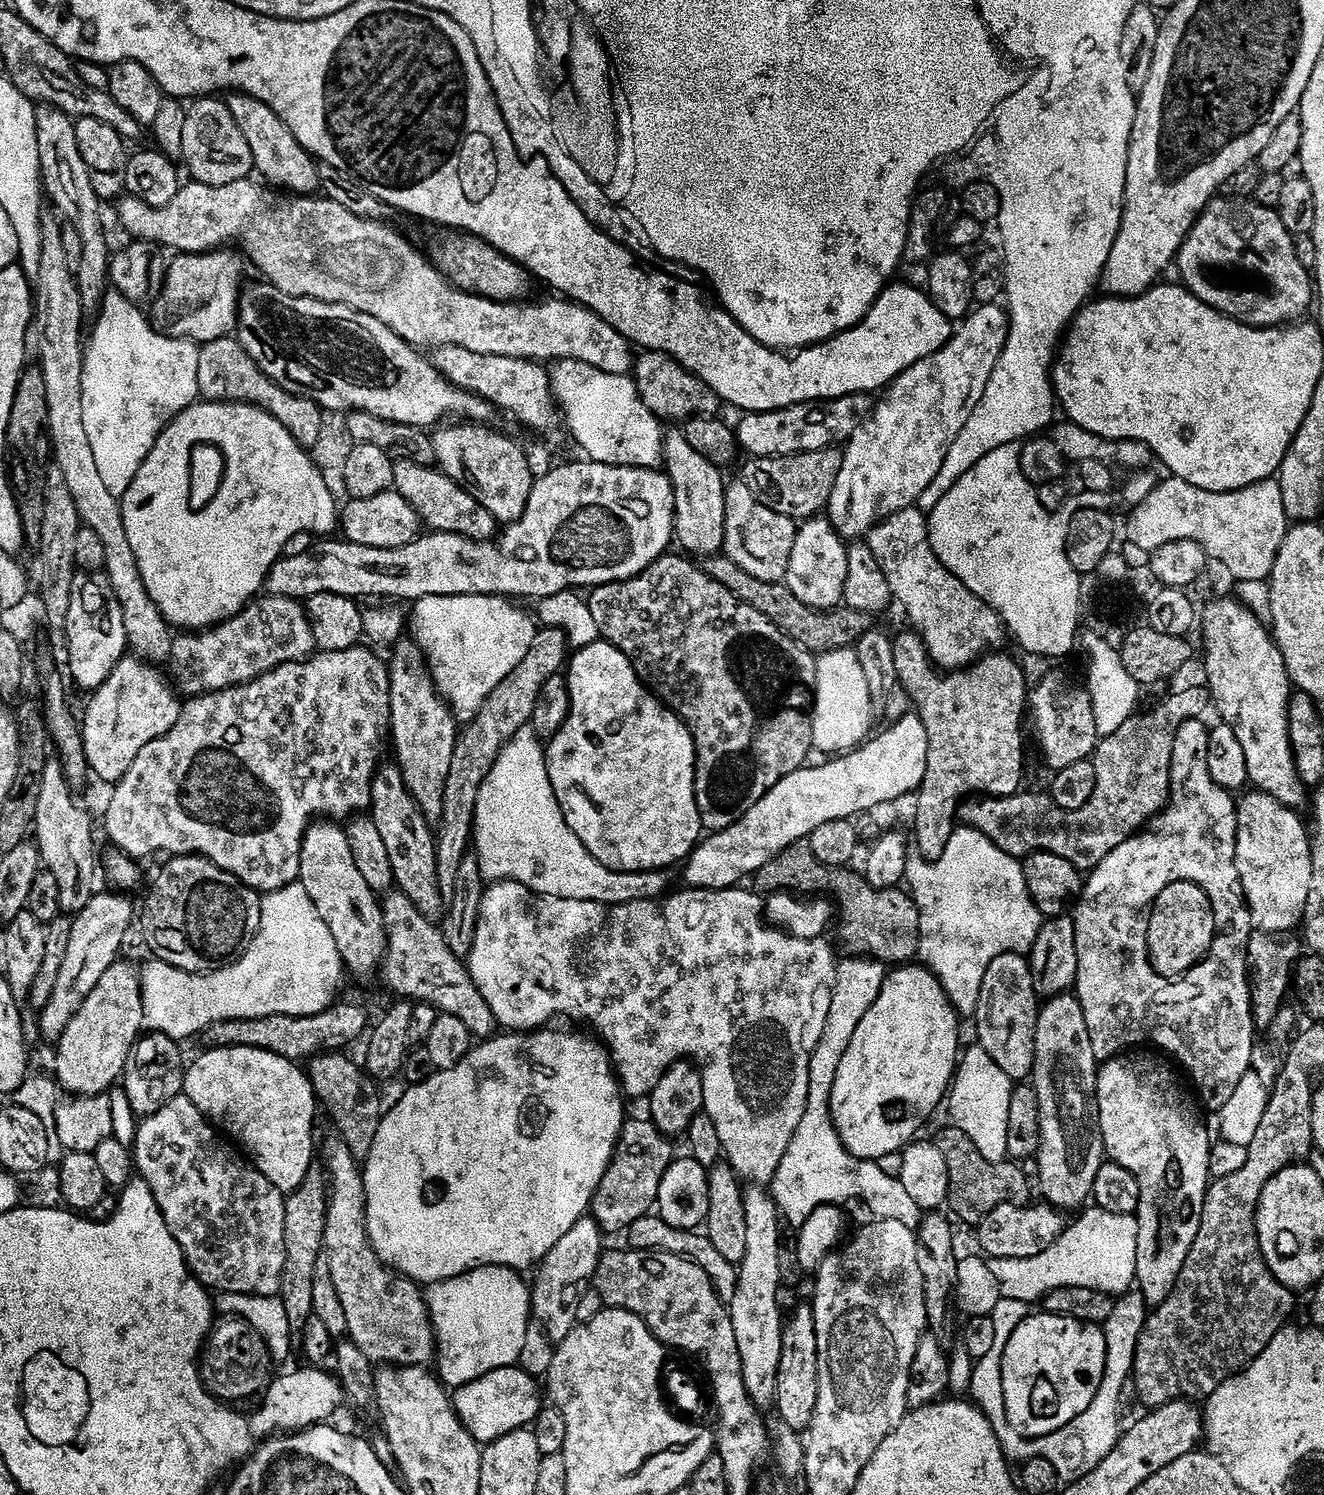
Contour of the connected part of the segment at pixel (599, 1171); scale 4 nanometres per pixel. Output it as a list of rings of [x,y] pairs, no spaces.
[[[545,1026],[527,1034],[509,1031],[496,1034],[477,1043],[453,1068],[437,1070],[424,1084],[414,1084],[408,1093],[385,1111],[374,1146],[367,1160],[363,1161],[362,1171],[366,1186],[366,1230],[378,1258],[387,1264],[393,1272],[415,1280],[417,1285],[431,1286],[458,1278],[475,1268],[502,1266],[517,1270],[535,1269],[558,1246],[561,1238],[568,1233],[579,1220],[585,1219],[592,1207],[592,1199],[610,1166],[616,1153],[616,1143],[620,1141],[620,1132],[626,1123],[624,1103],[626,1097],[620,1087],[614,1071],[610,1053],[599,1039],[580,1032],[563,1032],[557,1026]]]

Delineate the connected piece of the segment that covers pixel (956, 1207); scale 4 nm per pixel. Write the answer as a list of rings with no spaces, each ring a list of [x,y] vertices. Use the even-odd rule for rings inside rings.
[[[947,1126],[934,1136],[934,1143],[938,1150],[942,1150],[942,1158],[946,1158],[946,1170],[950,1170],[950,1194],[948,1195],[947,1207],[952,1208],[951,1215],[957,1221],[965,1220],[972,1226],[979,1225],[994,1209],[1009,1203],[1012,1196],[1020,1188],[1020,1183],[1026,1180],[1023,1167],[1012,1162],[995,1164],[986,1162],[982,1154],[978,1154],[978,1146],[962,1134],[955,1126]]]

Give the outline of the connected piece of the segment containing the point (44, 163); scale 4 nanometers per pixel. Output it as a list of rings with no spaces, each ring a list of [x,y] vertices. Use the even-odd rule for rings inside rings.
[[[47,106],[37,107],[36,116],[43,191],[49,201],[52,199],[53,206],[57,208],[55,211],[67,223],[72,224],[82,238],[82,262],[79,262],[74,269],[76,285],[80,288],[80,298],[85,309],[96,310],[99,309],[110,284],[108,278],[110,247],[108,248],[108,236],[104,233],[104,212],[100,209],[102,201],[98,194],[94,194],[94,182],[90,182],[90,170],[86,162],[82,162],[82,150],[78,150],[78,134],[73,117],[62,110]]]

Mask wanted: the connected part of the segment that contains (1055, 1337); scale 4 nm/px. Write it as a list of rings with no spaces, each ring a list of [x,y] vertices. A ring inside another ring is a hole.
[[[1025,1315],[1002,1354],[1002,1394],[1006,1394],[1008,1421],[1018,1434],[1029,1438],[1049,1436],[1074,1422],[1094,1402],[1102,1374],[1106,1374],[1106,1338],[1101,1325],[1039,1315]]]

